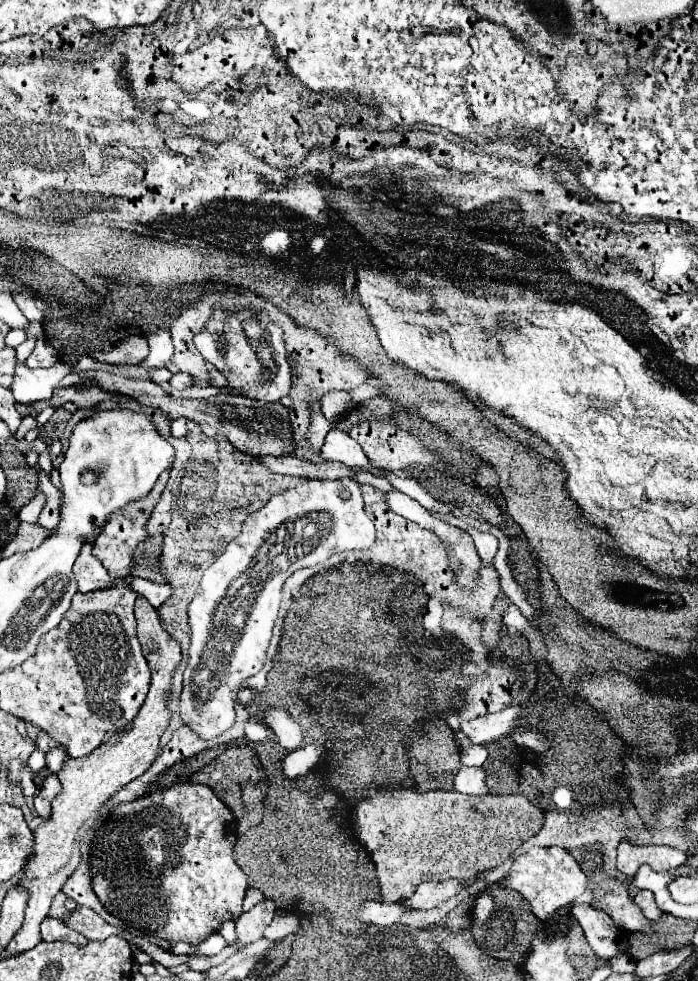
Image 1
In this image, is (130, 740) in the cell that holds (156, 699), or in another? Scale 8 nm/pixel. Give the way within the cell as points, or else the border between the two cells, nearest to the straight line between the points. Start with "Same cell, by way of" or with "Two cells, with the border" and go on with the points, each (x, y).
Same cell, by way of (147, 722)

